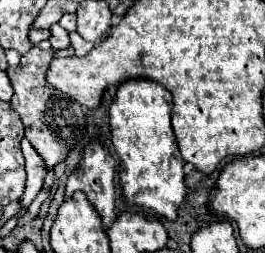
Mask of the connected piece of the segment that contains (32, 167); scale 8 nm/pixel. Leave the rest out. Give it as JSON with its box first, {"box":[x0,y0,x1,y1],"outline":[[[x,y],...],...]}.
{"box":[20,139,48,207],"outline":[[[22,139],[22,153],[26,159],[28,179],[26,179],[26,191],[20,201],[22,201],[22,207],[28,207],[32,203],[32,199],[38,195],[38,191],[42,189],[48,169],[44,165],[42,157],[38,157],[38,153],[34,149],[30,149],[30,141],[26,141],[26,139]]]}

